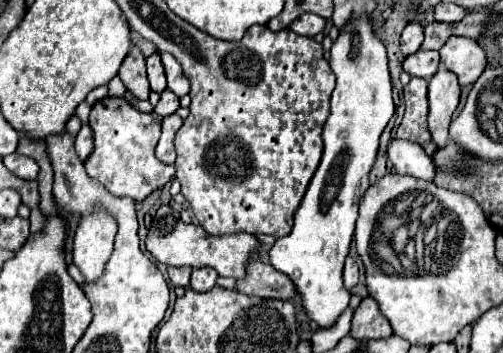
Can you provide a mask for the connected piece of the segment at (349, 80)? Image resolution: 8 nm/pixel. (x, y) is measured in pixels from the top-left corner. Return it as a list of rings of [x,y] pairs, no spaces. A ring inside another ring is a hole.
[[[371,16],[355,18],[351,24],[341,30],[339,38],[333,42],[331,48],[331,60],[329,66],[333,74],[337,76],[337,86],[331,96],[331,114],[325,122],[323,128],[323,156],[321,164],[315,172],[315,176],[309,182],[307,194],[295,212],[295,224],[291,234],[285,238],[279,238],[275,246],[269,250],[271,264],[279,272],[285,272],[291,276],[293,284],[297,286],[297,292],[303,298],[303,308],[311,320],[315,320],[319,326],[329,328],[339,314],[347,308],[351,292],[345,290],[343,286],[343,262],[349,254],[349,244],[353,238],[355,222],[359,216],[359,202],[365,196],[369,188],[369,170],[375,164],[377,158],[377,148],[379,148],[379,136],[383,134],[385,126],[389,124],[391,116],[395,114],[395,104],[393,104],[393,92],[391,92],[391,80],[389,80],[389,66],[387,66],[387,52],[381,40],[375,38],[371,30]],[[327,194],[333,194],[331,202],[325,202]]]

